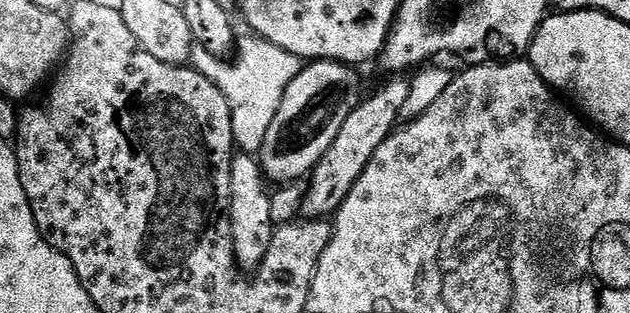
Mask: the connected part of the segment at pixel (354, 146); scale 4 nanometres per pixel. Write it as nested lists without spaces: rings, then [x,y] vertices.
[[[402,75],[389,78],[387,85],[382,85],[371,97],[363,96],[354,110],[344,119],[344,127],[336,131],[336,139],[332,139],[332,147],[320,155],[320,159],[308,174],[308,182],[303,195],[301,216],[306,219],[330,219],[344,203],[348,191],[364,175],[364,167],[372,159],[376,147],[390,137],[400,121],[400,107],[408,100],[409,80]]]

